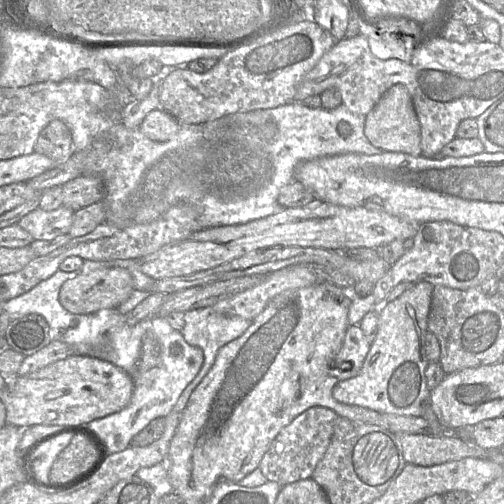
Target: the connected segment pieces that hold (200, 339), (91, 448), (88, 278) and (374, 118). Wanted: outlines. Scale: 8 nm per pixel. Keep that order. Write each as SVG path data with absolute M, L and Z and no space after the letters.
M212 307L198 308L187 311L184 313L184 320L185 325L180 333L189 345L200 348L203 351L204 363L197 376L184 389L174 405L173 411L177 413L182 413L184 411L190 396L212 368L219 350L229 342L242 336L251 323L249 320L239 316L226 316L217 313Z
M77 435L56 457L49 478L64 482L90 468L102 453L101 445L89 435Z
M107 267L65 281L59 291L59 302L70 313L91 314L102 309L118 308L135 291L134 281L129 271L120 267Z
M395 84L380 98L365 116L364 133L370 143L381 151L401 152L412 156L422 155L421 128L412 97L403 84Z

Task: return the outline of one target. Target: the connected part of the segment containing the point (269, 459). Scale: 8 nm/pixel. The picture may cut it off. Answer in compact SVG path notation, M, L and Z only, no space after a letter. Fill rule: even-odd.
M314 406L285 426L273 440L259 465L267 480L286 485L311 478L315 467L330 444L337 418L338 415L333 410Z

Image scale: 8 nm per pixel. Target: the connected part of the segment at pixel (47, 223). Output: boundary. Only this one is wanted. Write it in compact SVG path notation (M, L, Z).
M60 206L51 211L40 208L29 212L18 222L34 240L51 240L69 232L73 223L74 210Z

